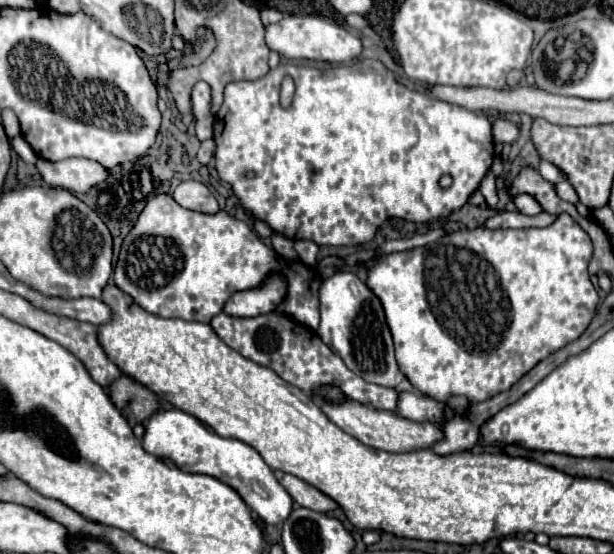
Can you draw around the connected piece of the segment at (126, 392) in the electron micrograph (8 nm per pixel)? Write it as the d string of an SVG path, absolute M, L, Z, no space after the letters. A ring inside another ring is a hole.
M119 377L109 385L109 397L129 425L145 423L157 409L157 397L131 377Z

